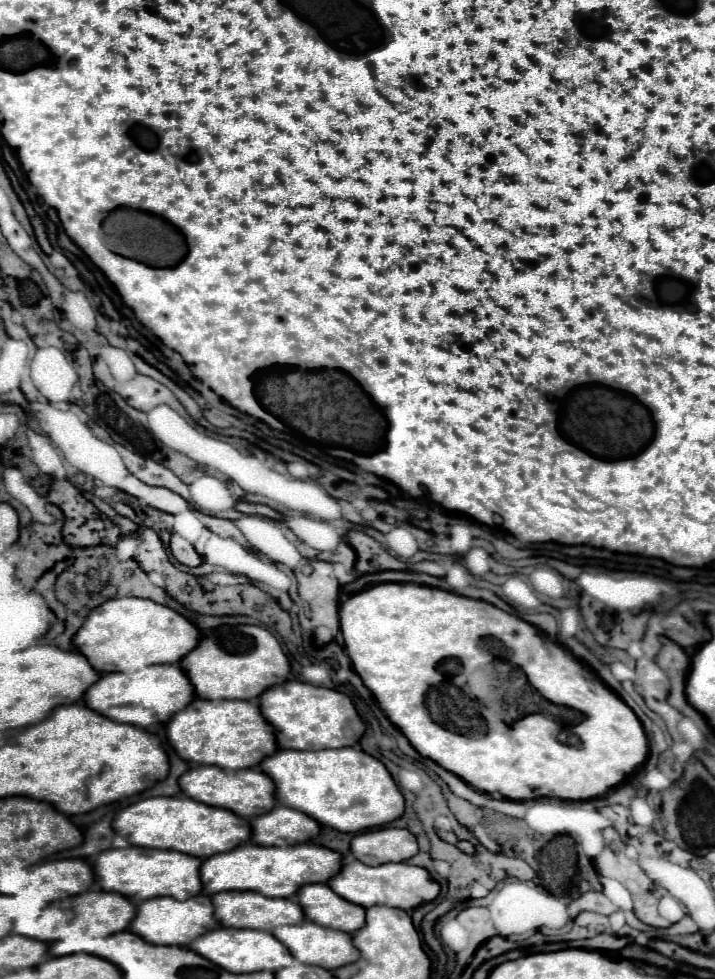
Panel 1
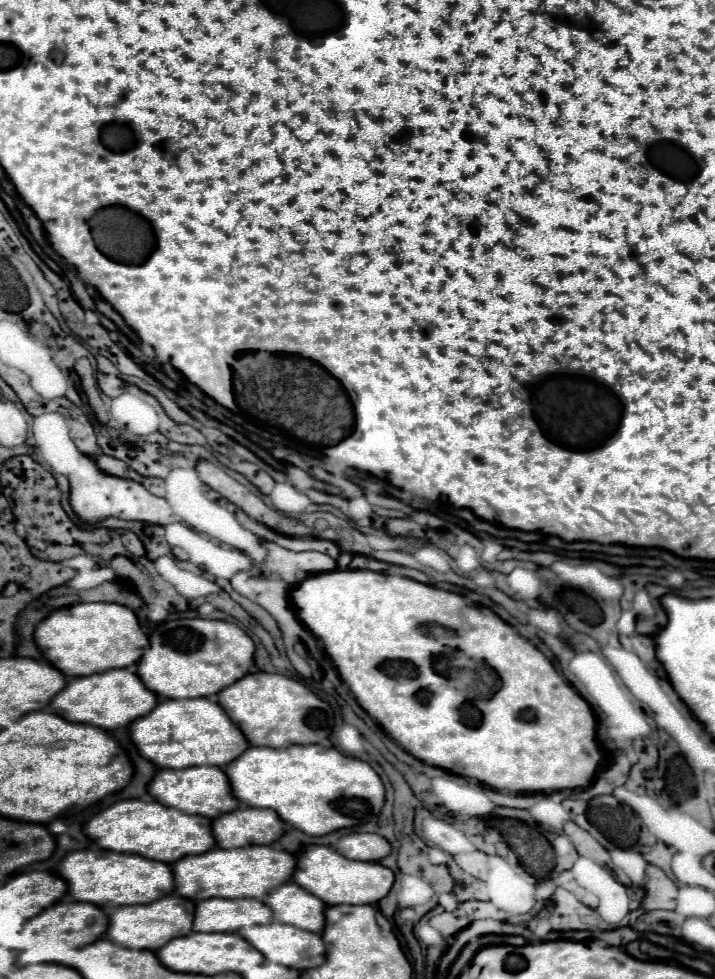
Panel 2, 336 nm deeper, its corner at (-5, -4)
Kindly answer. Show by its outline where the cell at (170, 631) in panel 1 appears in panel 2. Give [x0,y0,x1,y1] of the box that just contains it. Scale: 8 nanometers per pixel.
[34,602,148,676]

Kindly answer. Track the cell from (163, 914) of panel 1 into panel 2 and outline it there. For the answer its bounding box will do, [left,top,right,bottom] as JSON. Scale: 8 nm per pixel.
[106,894,194,952]

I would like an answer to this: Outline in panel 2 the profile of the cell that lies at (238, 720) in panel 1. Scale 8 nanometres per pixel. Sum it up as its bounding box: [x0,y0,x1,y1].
[130,698,248,768]

